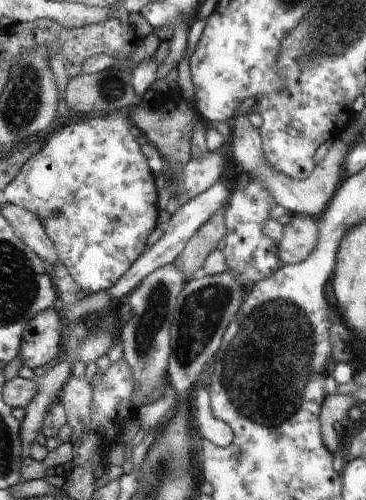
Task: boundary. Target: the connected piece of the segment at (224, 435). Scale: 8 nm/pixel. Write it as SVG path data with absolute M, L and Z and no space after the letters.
M202 388L193 397L195 402L195 422L197 423L199 440L206 440L219 447L227 447L232 444L232 429L217 419L211 409L211 400L207 388Z

